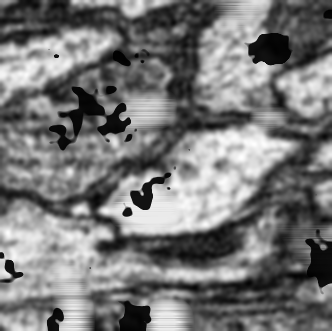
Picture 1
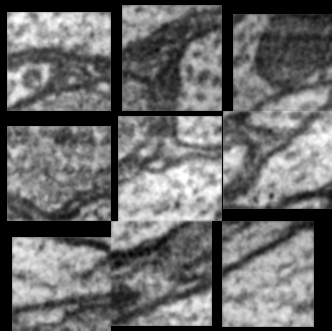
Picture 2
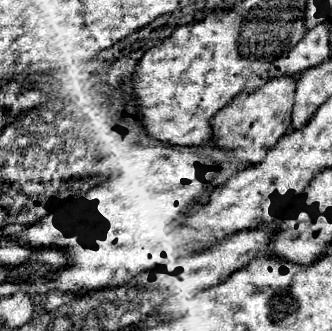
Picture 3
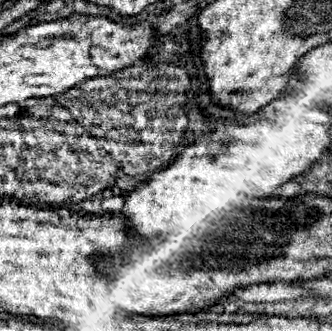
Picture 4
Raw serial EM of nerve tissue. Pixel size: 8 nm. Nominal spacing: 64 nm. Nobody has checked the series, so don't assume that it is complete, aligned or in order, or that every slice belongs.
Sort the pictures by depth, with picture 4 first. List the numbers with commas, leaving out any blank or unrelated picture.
4, 1, 2, 3

